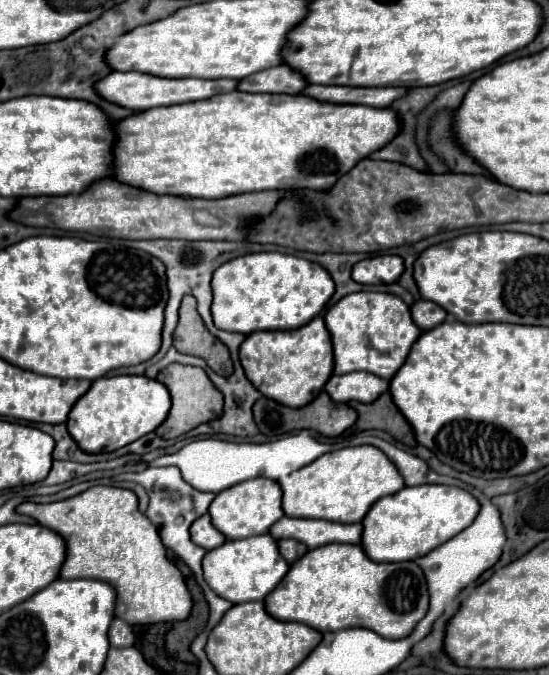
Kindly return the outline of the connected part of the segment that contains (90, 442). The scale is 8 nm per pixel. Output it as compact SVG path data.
M145 375L101 377L91 383L85 395L77 399L67 417L67 431L87 453L115 451L151 433L161 425L171 409L171 397L163 383Z

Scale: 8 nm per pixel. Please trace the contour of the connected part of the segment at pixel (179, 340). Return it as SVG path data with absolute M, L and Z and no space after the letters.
M185 295L181 301L179 323L173 333L173 347L179 353L205 359L205 363L219 375L227 377L233 371L233 363L227 347L221 345L221 341L205 329L195 309L195 299L191 295Z

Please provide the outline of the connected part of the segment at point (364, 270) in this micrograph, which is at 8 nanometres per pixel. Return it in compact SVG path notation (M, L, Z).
M375 255L353 265L353 279L363 285L397 283L403 273L403 259L397 255Z

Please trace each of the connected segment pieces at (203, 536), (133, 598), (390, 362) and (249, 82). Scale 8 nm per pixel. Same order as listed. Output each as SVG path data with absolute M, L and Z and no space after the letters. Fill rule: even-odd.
M209 515L199 517L191 525L191 539L195 541L195 545L199 545L199 547L203 547L207 551L211 551L211 549L215 549L215 547L219 547L219 545L225 543L225 537L213 527Z
M91 487L75 497L57 501L57 503L21 503L17 507L17 513L29 515L37 519L39 525L61 533L61 537L67 543L67 559L61 567L63 579L101 579L113 585L117 591L117 609L115 617L121 617L129 625L151 625L151 623L167 623L167 621L185 621L193 609L191 593L183 581L181 571L167 559L167 551L159 539L159 533L151 525L151 521L139 511L137 507L137 495L129 489L119 487Z
M359 291L353 295L345 295L345 299L337 301L331 309L327 309L323 319L333 341L335 375L367 371L381 379L391 379L405 363L411 345L421 335L421 329L417 329L417 325L411 319L409 307L397 295L391 293ZM347 367L361 367L361 369L347 369Z
M279 65L241 79L239 91L251 93L301 93L307 87L307 79L289 65Z

